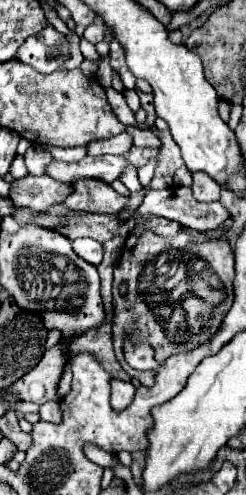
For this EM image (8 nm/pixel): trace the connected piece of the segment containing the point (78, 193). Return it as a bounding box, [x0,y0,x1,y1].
[65,179,127,215]

